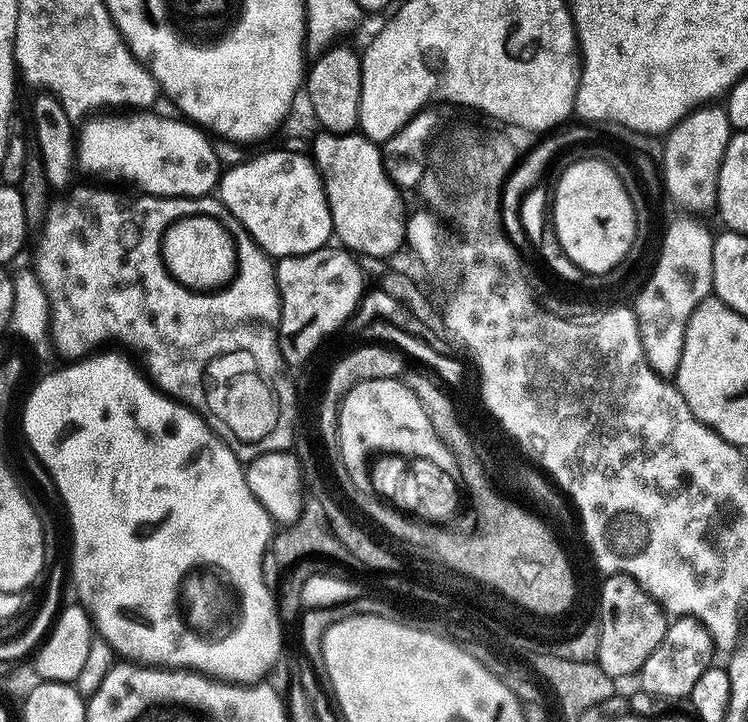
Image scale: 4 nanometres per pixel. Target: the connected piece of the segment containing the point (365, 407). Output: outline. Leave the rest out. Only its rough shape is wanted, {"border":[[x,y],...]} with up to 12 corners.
{"border":[[403,379],[363,380],[340,403],[342,462],[370,484],[371,452],[457,471]]}

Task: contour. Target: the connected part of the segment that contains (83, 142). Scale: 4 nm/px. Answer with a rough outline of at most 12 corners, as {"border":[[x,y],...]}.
{"border":[[168,116],[104,118],[78,164],[149,196],[207,196],[222,161]]}

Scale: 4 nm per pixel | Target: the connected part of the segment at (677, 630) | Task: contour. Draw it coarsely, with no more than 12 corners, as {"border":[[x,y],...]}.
{"border":[[676,618],[638,673],[652,698],[691,697],[712,635]]}

